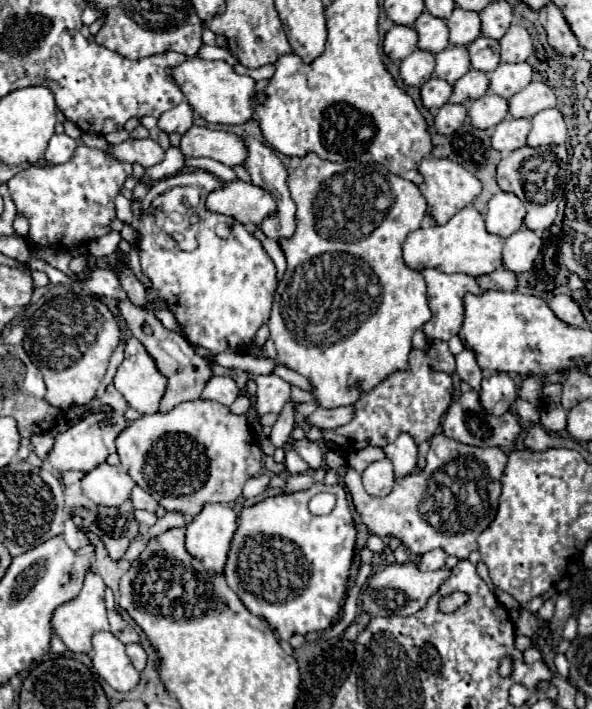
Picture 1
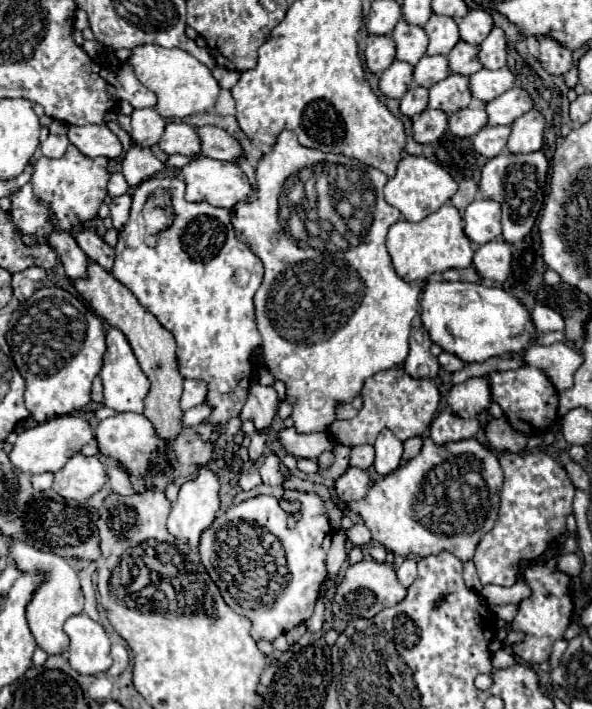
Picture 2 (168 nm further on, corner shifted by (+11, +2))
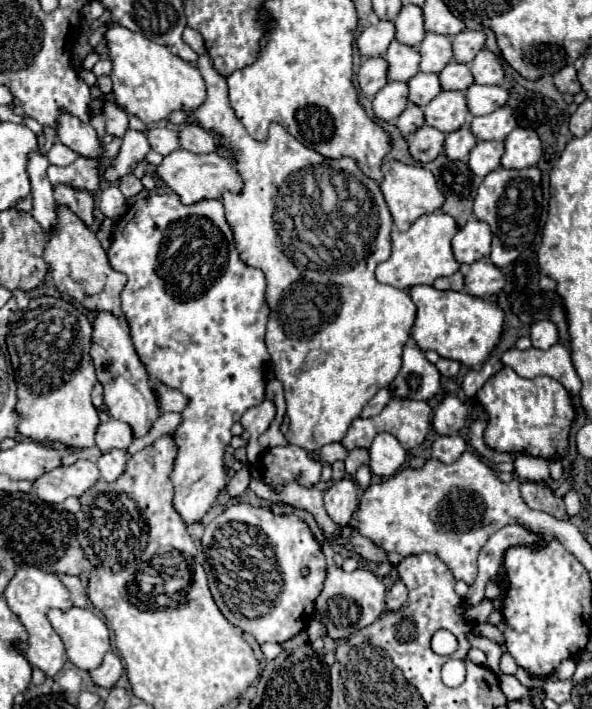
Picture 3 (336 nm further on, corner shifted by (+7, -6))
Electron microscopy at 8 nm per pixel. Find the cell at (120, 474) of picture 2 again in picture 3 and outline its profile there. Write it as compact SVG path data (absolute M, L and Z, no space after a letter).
M111 451L111 453L105 453L97 459L97 467L101 471L101 477L107 481L107 483L113 483L117 481L123 473L125 473L125 467L127 467L127 453L125 451Z

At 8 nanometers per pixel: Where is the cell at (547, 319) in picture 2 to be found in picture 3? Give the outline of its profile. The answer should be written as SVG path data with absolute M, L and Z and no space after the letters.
M537 321L531 325L531 341L537 349L549 349L559 339L557 325L553 321Z

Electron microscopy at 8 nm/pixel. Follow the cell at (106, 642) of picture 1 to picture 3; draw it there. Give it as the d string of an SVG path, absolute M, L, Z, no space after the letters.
M71 607L67 613L65 611L49 611L49 621L53 625L53 629L57 631L57 635L63 639L65 643L65 651L67 651L67 659L83 671L93 671L97 667L101 667L103 657L107 651L111 651L111 633L107 629L107 625L89 609L79 609L79 607Z

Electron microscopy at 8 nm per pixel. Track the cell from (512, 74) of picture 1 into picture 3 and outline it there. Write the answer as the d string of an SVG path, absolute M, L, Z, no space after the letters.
M473 83L467 93L467 103L469 103L469 113L471 115L489 115L495 109L503 107L509 99L509 93L499 87L499 85L479 85Z

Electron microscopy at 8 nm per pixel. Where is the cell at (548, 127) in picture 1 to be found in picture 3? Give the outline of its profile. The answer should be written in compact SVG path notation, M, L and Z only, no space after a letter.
M517 127L505 139L505 155L501 167L505 169L525 169L539 163L543 153L541 139L535 129Z

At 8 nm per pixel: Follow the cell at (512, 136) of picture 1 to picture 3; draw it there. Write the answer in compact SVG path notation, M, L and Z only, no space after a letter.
M479 141L469 155L469 167L475 175L485 177L487 173L501 165L503 153L505 153L503 141Z

